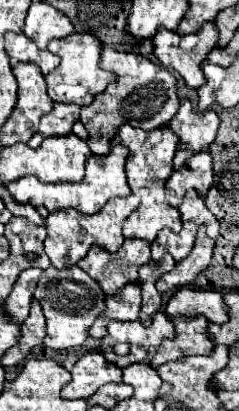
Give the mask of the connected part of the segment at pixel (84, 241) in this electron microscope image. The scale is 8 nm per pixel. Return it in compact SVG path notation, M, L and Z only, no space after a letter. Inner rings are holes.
M128 195L128 197L116 197L110 199L98 213L94 215L84 215L80 211L74 209L64 209L64 211L54 211L48 215L46 219L46 241L44 241L44 251L50 257L54 267L68 267L68 265L76 265L92 245L98 245L102 249L106 249L108 253L116 253L122 243L124 243L124 235L122 235L122 225L126 221L126 217L140 205L140 197L136 195Z

